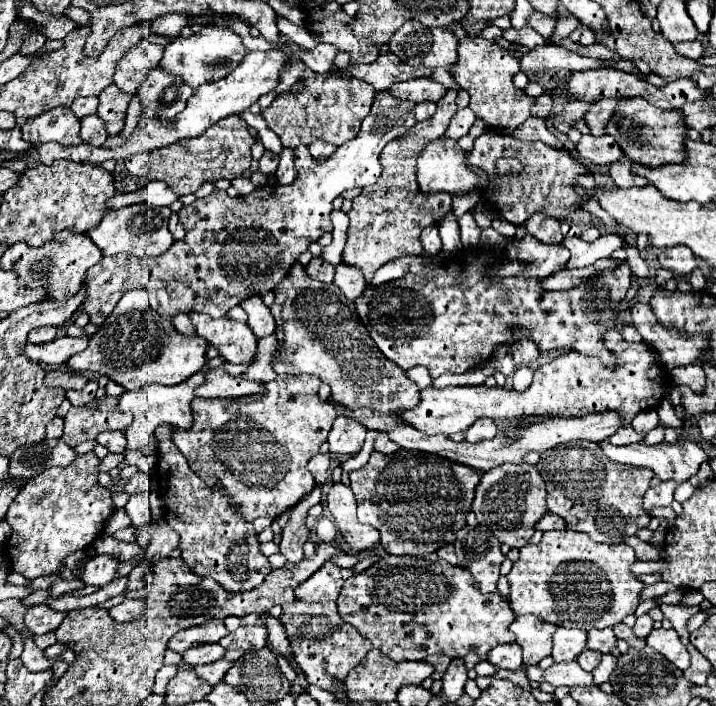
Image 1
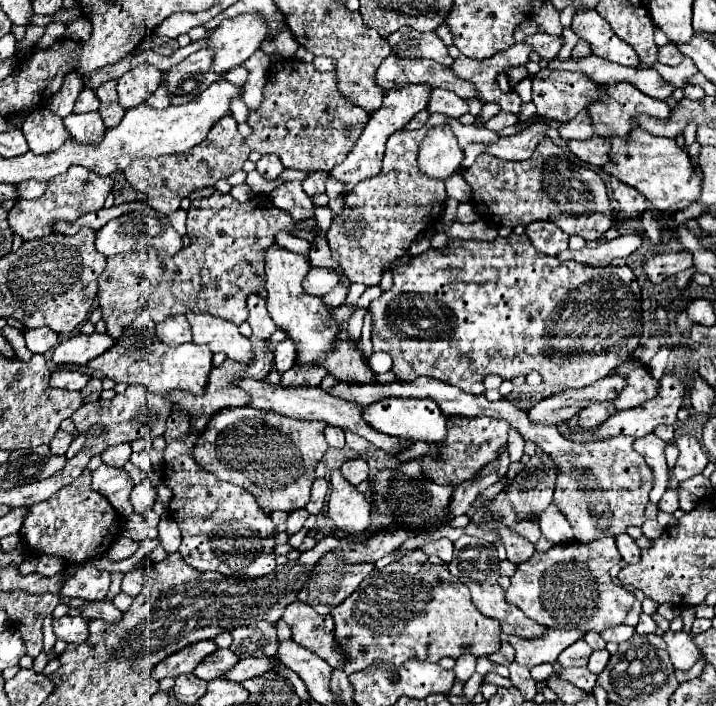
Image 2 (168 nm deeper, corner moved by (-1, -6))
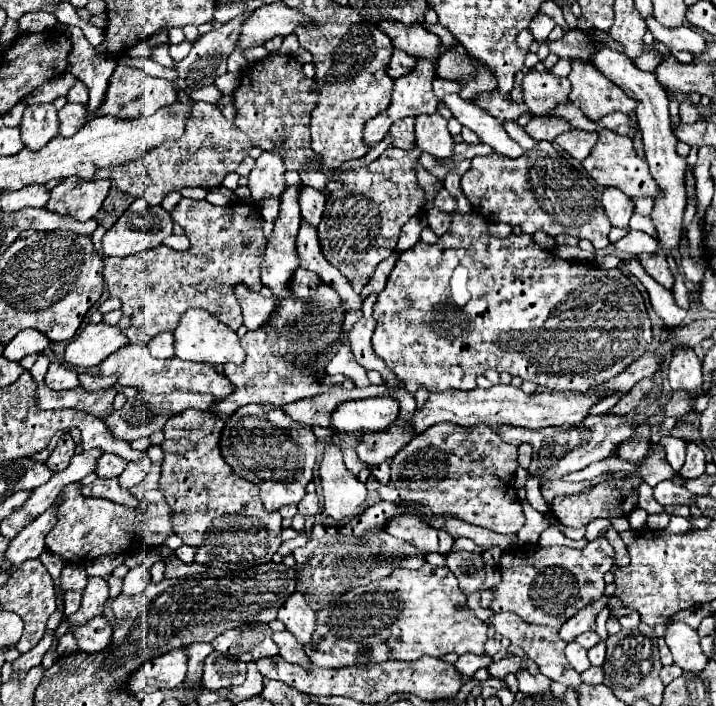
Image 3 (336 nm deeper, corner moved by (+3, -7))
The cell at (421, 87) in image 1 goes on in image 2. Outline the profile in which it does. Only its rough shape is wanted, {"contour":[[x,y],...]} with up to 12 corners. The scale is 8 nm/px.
{"contour":[[434,89],[430,113],[460,119],[468,113],[468,101]]}

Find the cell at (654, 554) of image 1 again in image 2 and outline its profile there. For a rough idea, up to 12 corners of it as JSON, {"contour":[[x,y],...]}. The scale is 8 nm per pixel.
{"contour":[[626,533],[616,537],[626,563],[638,563],[640,549]]}

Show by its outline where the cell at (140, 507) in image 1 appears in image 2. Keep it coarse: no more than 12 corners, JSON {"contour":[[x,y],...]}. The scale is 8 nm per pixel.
{"contour":[[146,477],[132,489],[136,513],[154,507],[158,491]]}

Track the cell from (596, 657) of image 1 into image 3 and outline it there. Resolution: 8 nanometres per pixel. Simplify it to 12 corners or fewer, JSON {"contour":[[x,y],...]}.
{"contour":[[606,644],[588,650],[592,666],[602,666]]}

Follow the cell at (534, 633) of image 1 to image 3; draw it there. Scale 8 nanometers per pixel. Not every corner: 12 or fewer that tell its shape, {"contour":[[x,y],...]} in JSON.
{"contour":[[609,596],[590,604],[572,616],[562,628],[562,640],[574,642],[588,632],[598,612],[607,606]]}

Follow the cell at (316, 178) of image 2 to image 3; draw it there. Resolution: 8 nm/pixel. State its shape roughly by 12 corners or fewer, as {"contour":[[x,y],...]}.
{"contour":[[310,186],[300,188],[302,218],[318,226],[326,194]]}

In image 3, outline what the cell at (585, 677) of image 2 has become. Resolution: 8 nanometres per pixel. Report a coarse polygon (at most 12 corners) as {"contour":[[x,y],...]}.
{"contour":[[588,668],[580,674],[584,684],[600,684],[602,668]]}

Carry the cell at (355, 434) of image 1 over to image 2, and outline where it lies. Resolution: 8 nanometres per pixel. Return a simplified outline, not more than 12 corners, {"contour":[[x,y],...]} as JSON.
{"contour":[[328,425],[324,429],[328,445],[342,449],[346,445],[344,431]]}

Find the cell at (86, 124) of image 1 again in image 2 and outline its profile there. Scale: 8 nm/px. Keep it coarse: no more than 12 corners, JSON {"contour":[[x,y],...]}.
{"contour":[[70,113],[64,125],[80,143],[102,139],[98,113]]}

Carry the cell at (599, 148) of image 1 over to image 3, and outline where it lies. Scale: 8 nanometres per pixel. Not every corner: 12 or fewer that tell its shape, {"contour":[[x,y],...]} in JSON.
{"contour":[[570,130],[554,140],[572,158],[584,160],[598,132]]}

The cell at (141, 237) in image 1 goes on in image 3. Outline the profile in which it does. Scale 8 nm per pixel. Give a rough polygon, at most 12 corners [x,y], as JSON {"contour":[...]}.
{"contour":[[136,198],[106,230],[102,252],[130,256],[172,236],[162,206]]}

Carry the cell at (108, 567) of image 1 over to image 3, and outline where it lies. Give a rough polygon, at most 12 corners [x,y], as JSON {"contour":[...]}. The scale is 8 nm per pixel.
{"contour":[[88,576],[74,624],[100,616],[108,600],[108,582]]}

